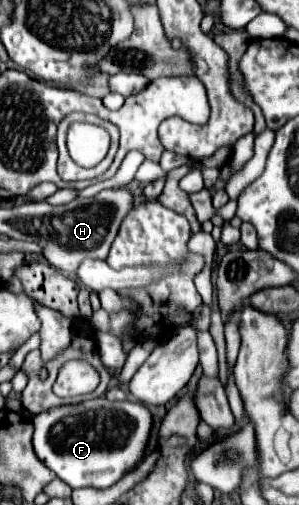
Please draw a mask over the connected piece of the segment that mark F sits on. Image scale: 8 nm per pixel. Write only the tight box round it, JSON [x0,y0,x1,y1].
[33,397,153,489]

